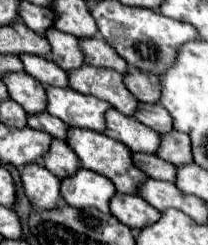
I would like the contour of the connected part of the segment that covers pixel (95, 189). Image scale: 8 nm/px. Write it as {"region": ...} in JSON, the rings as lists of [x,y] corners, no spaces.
{"region":[[[79,169],[75,175],[61,181],[61,193],[71,207],[93,207],[111,215],[109,201],[117,191],[107,177],[89,169]]]}

